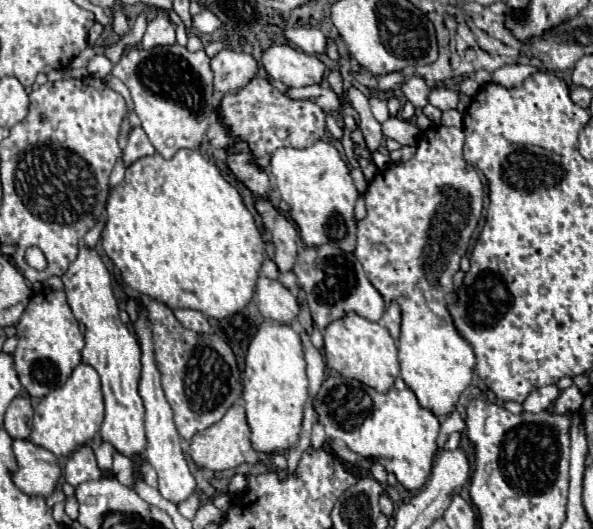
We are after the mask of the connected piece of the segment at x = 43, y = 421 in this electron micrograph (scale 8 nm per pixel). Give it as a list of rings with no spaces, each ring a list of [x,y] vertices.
[[[78,364],[68,376],[66,384],[54,388],[44,396],[34,410],[32,424],[32,442],[50,450],[56,456],[70,456],[78,446],[86,444],[98,430],[104,420],[104,400],[100,392],[100,376],[90,364]]]

